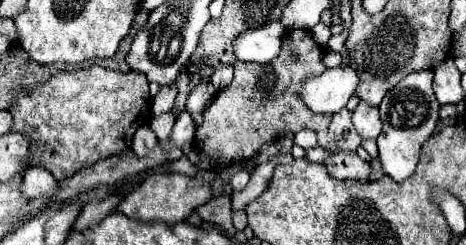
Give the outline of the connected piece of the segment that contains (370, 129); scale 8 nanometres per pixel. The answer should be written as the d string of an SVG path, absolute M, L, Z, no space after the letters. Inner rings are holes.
M359 102L359 106L353 112L353 124L361 138L377 138L381 132L379 110L365 102Z

